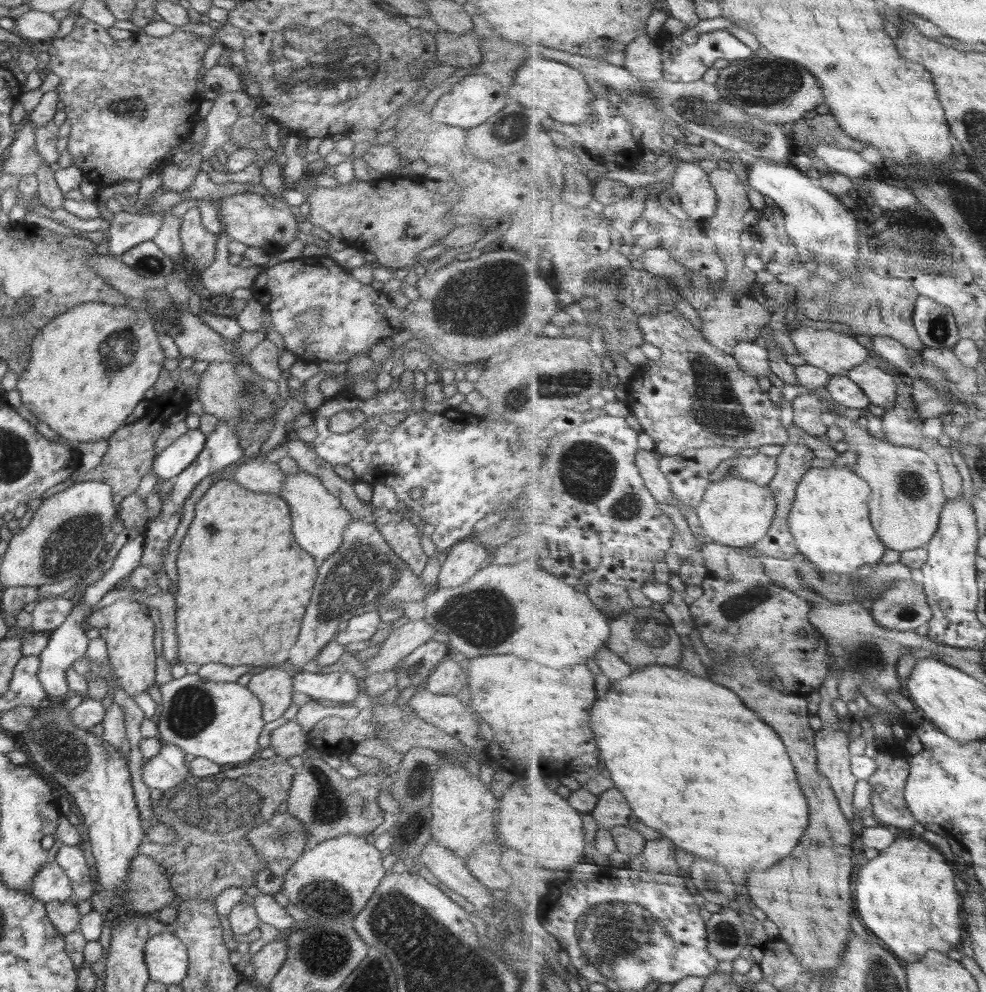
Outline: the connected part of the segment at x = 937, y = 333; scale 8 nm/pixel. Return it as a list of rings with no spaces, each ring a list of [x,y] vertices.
[[[921,296],[915,310],[915,323],[922,340],[932,348],[955,348],[961,332],[955,312],[928,296]]]

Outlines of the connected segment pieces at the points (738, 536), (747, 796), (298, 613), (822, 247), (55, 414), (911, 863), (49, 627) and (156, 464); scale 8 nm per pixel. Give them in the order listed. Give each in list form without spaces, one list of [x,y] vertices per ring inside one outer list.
[[[727,476],[709,483],[696,512],[702,528],[713,542],[731,547],[749,547],[770,532],[778,510],[779,502],[770,485],[760,486],[752,480]]]
[[[648,666],[636,669],[636,672],[624,680],[618,680],[612,686],[612,692],[608,696],[602,696],[594,706],[594,732],[601,752],[603,753],[603,767],[611,772],[613,781],[629,799],[636,816],[642,819],[644,824],[661,830],[664,835],[670,837],[679,849],[689,850],[698,857],[706,857],[712,861],[722,862],[726,868],[734,870],[766,870],[784,860],[794,852],[794,848],[800,844],[800,838],[810,826],[810,804],[802,788],[801,779],[797,773],[793,759],[790,757],[789,748],[785,739],[770,724],[762,719],[760,714],[752,710],[745,701],[729,687],[716,684],[710,678],[694,676],[686,669],[672,666]]]
[[[225,476],[211,484],[195,508],[196,518],[178,552],[175,614],[178,662],[199,666],[222,662],[228,666],[248,664],[261,668],[272,667],[278,662],[287,665],[316,580],[314,558],[294,542],[288,503],[279,494],[254,492],[240,486],[231,476]]]
[[[764,158],[749,163],[750,188],[772,198],[788,218],[789,236],[798,248],[806,248],[818,256],[832,261],[832,266],[842,274],[858,272],[858,239],[860,220],[838,196],[821,187],[792,163],[776,163]]]
[[[86,302],[84,304],[73,306],[70,310],[54,317],[46,326],[43,326],[33,338],[30,348],[30,358],[27,361],[26,368],[17,375],[17,390],[20,392],[21,401],[23,402],[23,411],[34,421],[42,421],[48,424],[52,431],[56,432],[64,440],[73,442],[74,444],[80,442],[98,442],[108,440],[130,414],[136,405],[144,399],[146,390],[152,388],[157,378],[162,373],[164,355],[158,342],[158,333],[154,331],[153,319],[148,311],[139,309],[132,309],[129,306],[112,306],[102,304],[101,302]]]
[[[900,834],[890,848],[860,870],[856,898],[866,926],[910,963],[920,962],[932,950],[958,950],[964,920],[954,869],[936,845],[917,835]]]
[[[62,597],[39,598],[32,613],[31,631],[44,634],[59,628],[77,602]]]
[[[199,429],[188,430],[170,446],[156,454],[153,460],[152,471],[161,481],[178,476],[200,454],[205,445],[205,435]]]

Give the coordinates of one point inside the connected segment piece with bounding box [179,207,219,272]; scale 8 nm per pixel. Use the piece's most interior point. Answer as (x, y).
(197, 243)

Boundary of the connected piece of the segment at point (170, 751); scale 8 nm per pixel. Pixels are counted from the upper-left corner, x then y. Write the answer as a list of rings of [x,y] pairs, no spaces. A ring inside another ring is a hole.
[[[162,744],[160,752],[154,758],[150,758],[148,763],[142,768],[142,780],[146,783],[148,788],[157,788],[163,793],[174,788],[177,784],[180,784],[184,780],[188,780],[190,775],[189,766],[186,763],[186,753],[177,746],[172,744]]]

